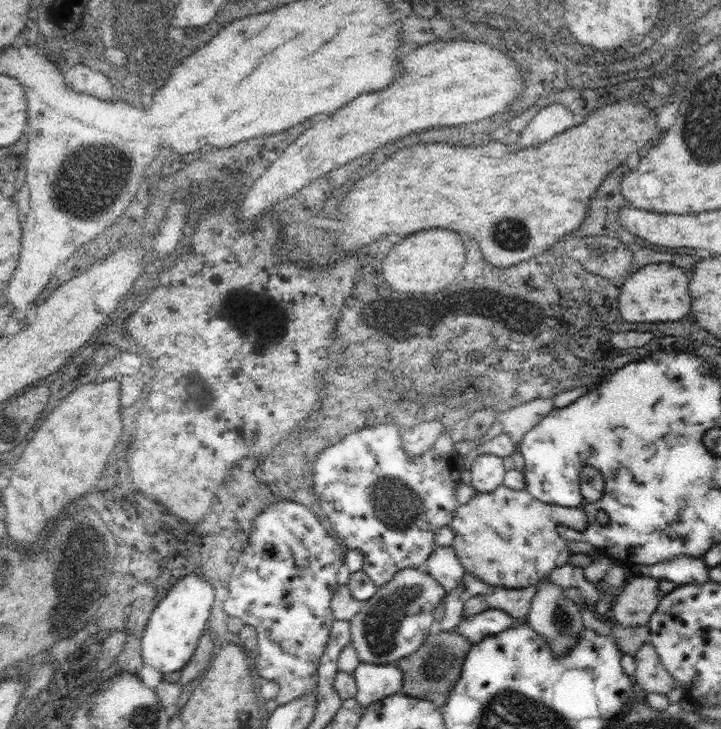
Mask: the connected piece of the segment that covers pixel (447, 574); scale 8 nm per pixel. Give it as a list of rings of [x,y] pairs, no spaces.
[[[438,546],[428,558],[427,572],[435,578],[449,594],[458,589],[464,578],[465,568],[452,546]]]

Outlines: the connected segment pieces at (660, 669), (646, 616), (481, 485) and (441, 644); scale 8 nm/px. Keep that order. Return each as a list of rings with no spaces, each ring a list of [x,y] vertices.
[[[651,643],[642,644],[634,656],[637,683],[648,692],[668,694],[677,686],[674,678],[662,665],[660,657]]]
[[[643,575],[629,577],[615,596],[611,608],[614,620],[625,627],[648,625],[661,596],[658,579]]]
[[[480,453],[468,466],[472,477],[472,486],[479,492],[492,492],[505,480],[503,458],[490,453]]]
[[[457,631],[431,633],[424,639],[422,646],[413,654],[402,657],[399,664],[403,673],[403,688],[401,692],[408,692],[414,696],[414,688],[426,689],[426,700],[430,700],[438,709],[444,707],[454,685],[460,679],[462,666],[469,654],[472,643],[468,639],[457,634]]]

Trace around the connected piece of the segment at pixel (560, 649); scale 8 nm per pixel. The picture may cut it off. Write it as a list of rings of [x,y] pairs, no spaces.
[[[550,579],[541,581],[540,589],[534,595],[528,616],[526,617],[527,624],[537,634],[547,639],[557,657],[565,654],[565,652],[569,652],[569,650],[573,650],[579,636],[583,635],[585,629],[579,605],[574,603],[570,597],[566,597],[564,590],[564,587],[560,587],[560,585],[550,581]]]

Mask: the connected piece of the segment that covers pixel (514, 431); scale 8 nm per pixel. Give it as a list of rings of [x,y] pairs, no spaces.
[[[538,398],[522,406],[510,407],[506,412],[500,412],[498,420],[503,424],[503,431],[518,444],[522,437],[552,410],[554,410],[552,398],[548,400]]]

